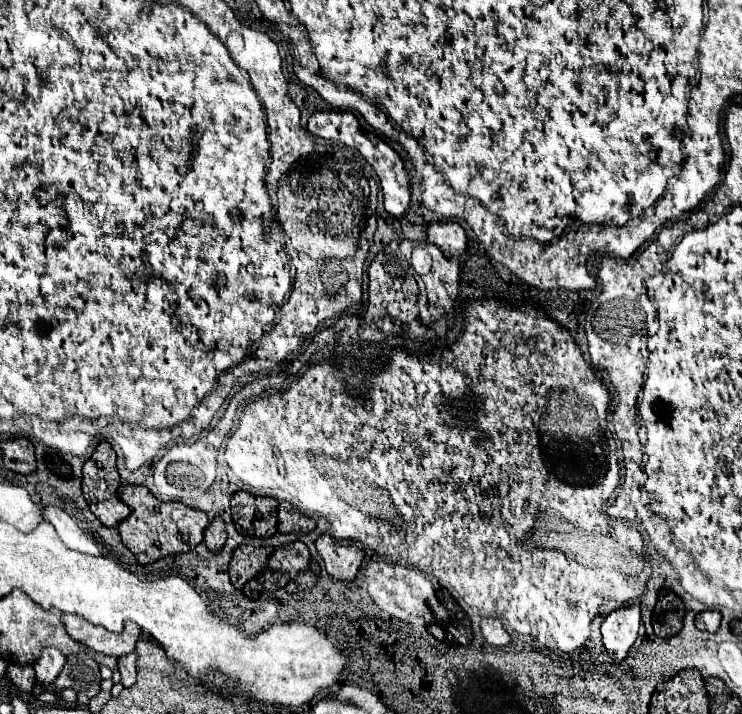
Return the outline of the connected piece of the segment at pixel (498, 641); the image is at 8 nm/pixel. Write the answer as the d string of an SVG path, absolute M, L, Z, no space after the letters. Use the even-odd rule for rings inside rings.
M483 619L481 631L483 631L485 641L495 645L495 647L503 647L503 645L511 643L509 633L505 631L505 627L503 627L503 623L499 619Z

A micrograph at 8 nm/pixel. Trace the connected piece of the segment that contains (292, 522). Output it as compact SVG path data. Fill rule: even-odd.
M281 503L277 517L281 533L309 533L315 529L315 519L305 517L297 507L291 507L291 503Z

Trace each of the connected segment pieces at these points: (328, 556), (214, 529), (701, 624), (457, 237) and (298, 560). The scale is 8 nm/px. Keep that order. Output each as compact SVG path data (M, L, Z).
M327 533L319 535L315 541L319 555L325 561L325 569L333 579L349 581L357 577L359 567L363 565L365 553L357 545L339 545Z
M211 521L211 525L207 527L205 531L205 545L211 549L211 551L219 551L223 547L227 539L227 533L225 533L225 525L221 521Z
M703 611L695 617L695 625L701 631L715 633L719 629L719 623L721 623L721 613L719 611Z
M429 223L427 243L437 245L445 257L455 257L465 251L467 235L459 223Z
M293 541L289 545L281 545L273 551L273 555L269 557L269 567L273 571L287 571L287 573L295 573L295 571L303 571L307 569L309 563L309 549L305 543L301 541Z

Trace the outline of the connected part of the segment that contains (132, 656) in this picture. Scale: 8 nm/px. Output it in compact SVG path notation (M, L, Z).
M135 651L117 659L119 661L119 673L121 673L123 687L131 687L135 683L135 659L137 659Z

